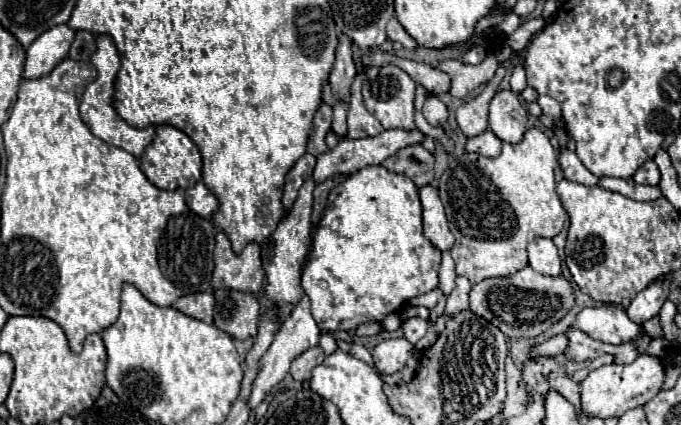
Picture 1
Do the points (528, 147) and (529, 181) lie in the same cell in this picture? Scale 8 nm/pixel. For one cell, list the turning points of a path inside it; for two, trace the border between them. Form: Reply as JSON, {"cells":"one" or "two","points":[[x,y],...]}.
{"cells":"one","points":[[531,165]]}

